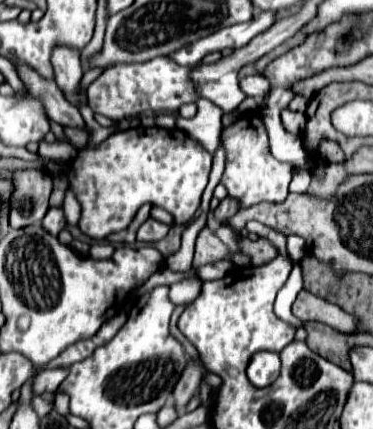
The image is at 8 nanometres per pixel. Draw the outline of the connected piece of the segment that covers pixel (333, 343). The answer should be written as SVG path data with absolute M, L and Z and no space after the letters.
M305 322L305 330L307 346L313 348L313 352L347 370L347 352L351 348L349 334L337 332L321 322Z

